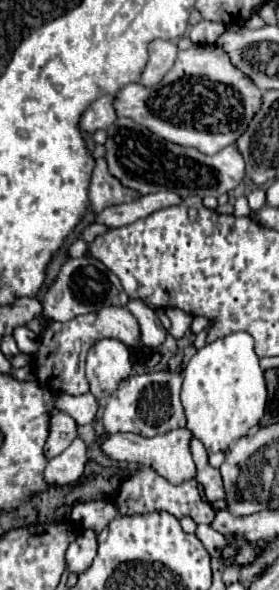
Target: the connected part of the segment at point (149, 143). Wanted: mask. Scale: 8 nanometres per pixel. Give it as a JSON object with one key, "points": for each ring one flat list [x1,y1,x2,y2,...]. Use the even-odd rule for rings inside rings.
{"points":[[117,118,113,126,107,128,105,142,105,160,109,174,115,176,125,188,135,190,139,196,155,194,155,192,175,192,181,198,185,196,221,196,233,190,245,178,245,162,235,146,227,146,213,156,201,154,195,148,179,146,167,142,145,126,137,124,129,118]]}

